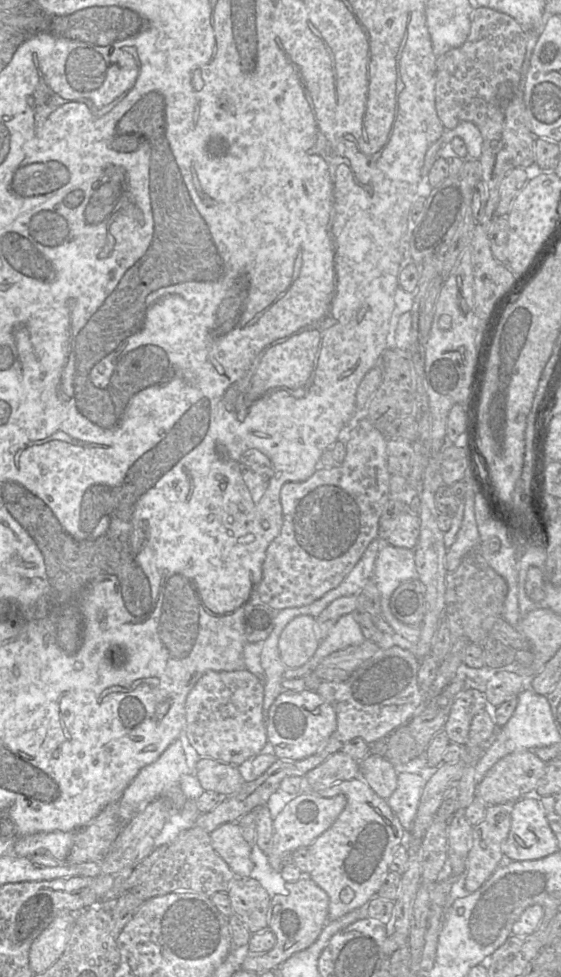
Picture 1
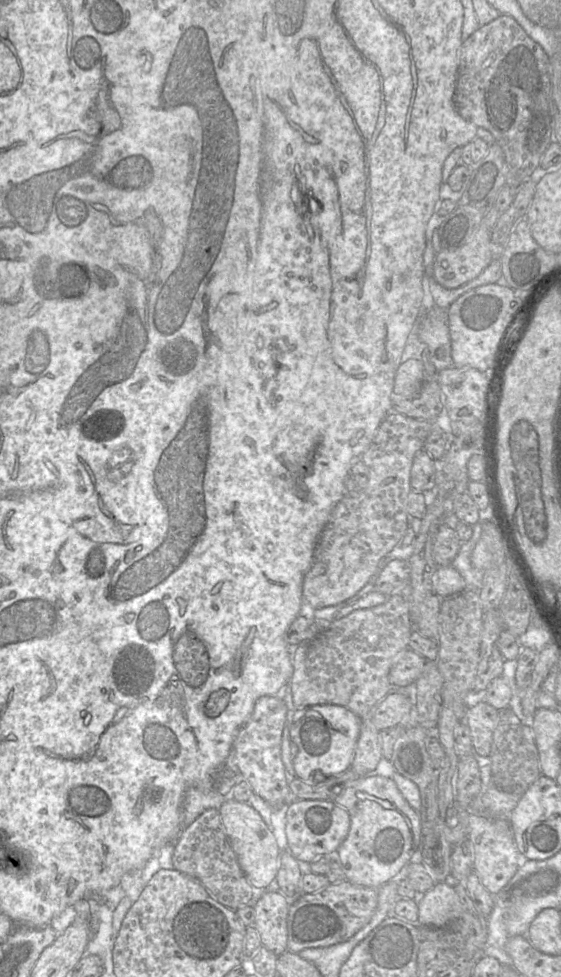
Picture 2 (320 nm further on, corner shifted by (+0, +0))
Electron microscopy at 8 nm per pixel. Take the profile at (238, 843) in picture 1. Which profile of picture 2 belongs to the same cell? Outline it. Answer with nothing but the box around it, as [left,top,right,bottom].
[219,798,281,892]

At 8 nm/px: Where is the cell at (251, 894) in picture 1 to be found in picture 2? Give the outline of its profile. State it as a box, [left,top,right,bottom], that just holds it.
[253,890,290,957]

